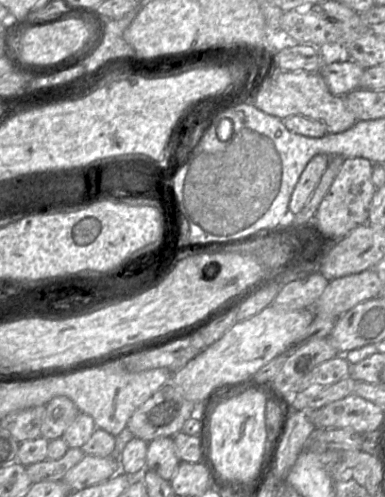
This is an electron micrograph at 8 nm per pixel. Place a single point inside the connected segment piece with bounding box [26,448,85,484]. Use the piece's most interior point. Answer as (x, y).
(48, 470)

